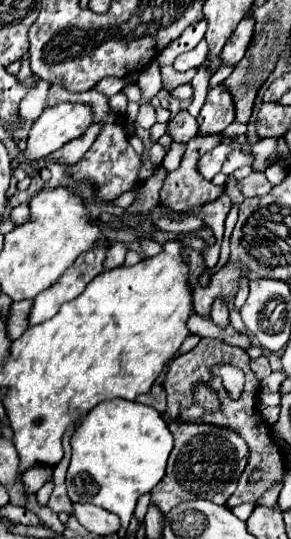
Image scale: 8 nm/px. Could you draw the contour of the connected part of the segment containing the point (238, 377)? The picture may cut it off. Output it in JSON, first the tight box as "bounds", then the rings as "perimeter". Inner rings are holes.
{"bounds":[212,363,244,399],"perimeter":[[[226,363],[214,365],[212,367],[212,379],[214,377],[222,379],[222,387],[228,391],[228,395],[232,399],[240,397],[242,389],[244,389],[244,373],[238,367],[232,367],[232,365],[226,365]]]}

